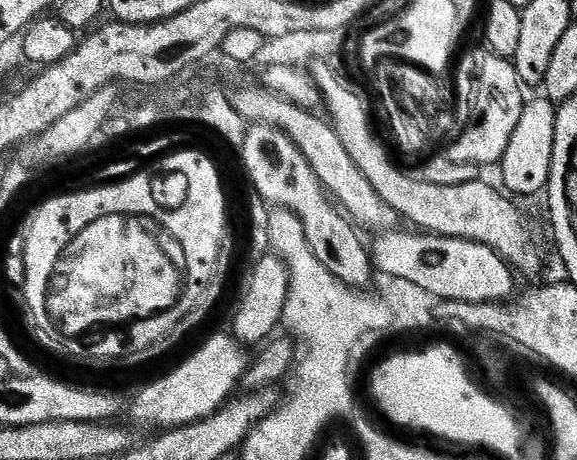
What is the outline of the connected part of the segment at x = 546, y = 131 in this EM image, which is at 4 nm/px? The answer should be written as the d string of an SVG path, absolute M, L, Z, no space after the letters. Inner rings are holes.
M546 97L539 98L529 98L525 102L522 117L514 128L514 137L510 137L510 145L506 145L506 153L498 164L500 175L504 178L503 186L513 196L536 195L539 191L541 194L547 188L548 180L552 178L557 104Z

